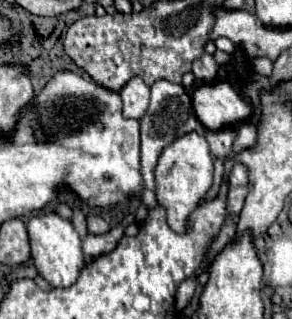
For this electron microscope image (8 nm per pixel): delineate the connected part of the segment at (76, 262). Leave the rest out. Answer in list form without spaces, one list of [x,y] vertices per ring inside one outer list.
[[[58,213],[30,217],[28,235],[30,235],[30,245],[32,245],[32,261],[34,261],[36,269],[40,271],[40,275],[52,287],[70,287],[78,279],[78,273],[84,267],[80,235],[74,229],[72,221],[60,217]]]

